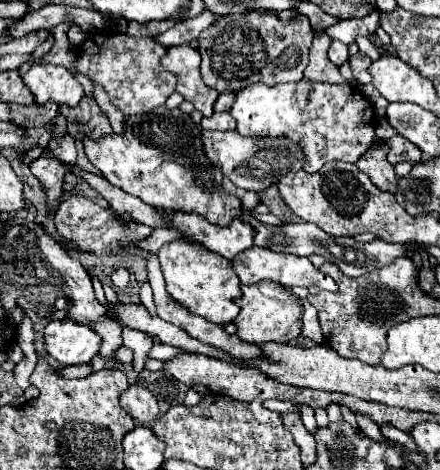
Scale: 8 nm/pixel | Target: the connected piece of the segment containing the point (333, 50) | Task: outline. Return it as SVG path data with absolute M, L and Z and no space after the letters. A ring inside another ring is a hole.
M332 41L330 49L328 49L328 57L334 65L342 65L348 59L348 47L340 41Z

